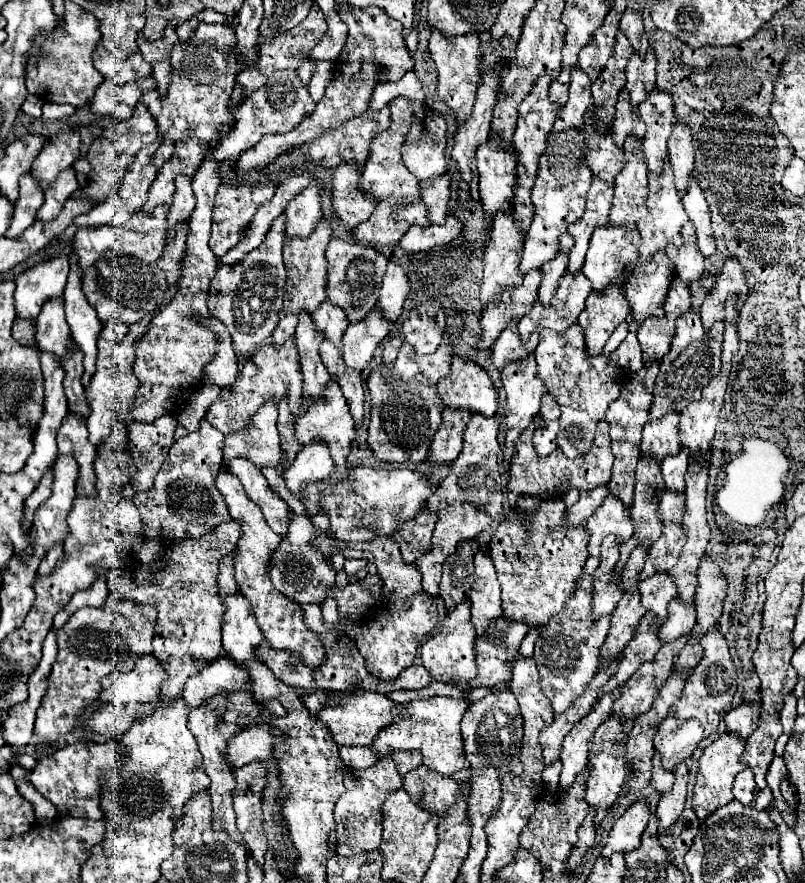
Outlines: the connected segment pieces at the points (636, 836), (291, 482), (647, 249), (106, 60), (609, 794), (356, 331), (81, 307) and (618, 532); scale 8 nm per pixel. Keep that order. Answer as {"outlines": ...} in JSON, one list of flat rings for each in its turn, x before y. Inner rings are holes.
{"outlines":[[[638,800,636,804,632,804,612,826,608,834,608,842,602,850,602,856,610,858,616,852,628,854,636,850,636,846,640,848,640,838,648,824,648,818,650,818,650,808,644,800]],[[310,444,298,452,292,466,282,472,282,478,286,480,286,488,296,498,302,498,304,486,326,480,332,472,332,466,334,466,334,462,328,454,328,446]],[[668,162,664,164,662,174,656,174,656,178,650,178,650,186,648,186,648,198,646,198,646,208,648,208,648,218,642,218,636,226,640,232,640,258,652,258,652,254,656,254,658,250,666,248,668,244,674,242,674,238,680,238,680,228,684,226,684,222,688,222,688,216,684,212,684,206,676,194,674,182,672,182,672,170,668,166]],[[102,40,98,42,96,54,94,54,94,66,110,80,118,82,118,84,126,84,126,82,138,82,146,76,152,74,152,66,148,66,148,62,140,56,140,54,132,54,126,60,116,62,114,56,110,56,110,52,104,50]],[[608,718,604,724,598,726,594,736,588,742,588,782,586,782,586,798,588,804,592,804,592,810,596,812,598,822,602,822,610,810,610,806,616,802,622,782,626,776,626,766,624,766,624,742,628,736,628,730,632,728,632,722,620,722,616,718]],[[376,310,370,312,364,320,350,324,344,332,346,366,362,372,370,364,376,346,388,336,390,330,392,330,392,324,384,322,384,318,380,318,380,312]],[[72,258,72,262,70,262,68,284,64,290,64,306,66,306,66,320,70,324,72,338,84,352,82,384,88,390,90,378,94,374,96,344,98,344,98,334,102,330,102,324,96,318,96,312,88,306,84,292,80,290,80,270,76,270,76,258]],[[610,494,604,498,602,506,588,518,586,528,590,530,590,540,588,540,590,556,600,554,600,544,606,536,612,534,616,536,618,544,624,544,634,534,630,514,624,510,622,502,618,498,612,498]]]}

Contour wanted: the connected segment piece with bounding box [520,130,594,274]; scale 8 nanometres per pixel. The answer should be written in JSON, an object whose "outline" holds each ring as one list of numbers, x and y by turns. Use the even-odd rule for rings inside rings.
{"outline":[[566,130,556,134,548,142,548,150,544,150,544,158,540,158,540,168,536,176,536,184,532,188,532,204,534,218,530,230,524,240,524,252,520,260,520,272,528,274,530,270,540,270,542,264,552,260,558,254,558,238,566,228,584,214,586,192,592,186,592,172,584,166,586,142,584,134,578,130]]}

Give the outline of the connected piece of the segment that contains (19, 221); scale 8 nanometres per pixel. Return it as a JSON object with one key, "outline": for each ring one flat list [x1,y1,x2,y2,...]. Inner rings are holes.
{"outline":[[26,174,26,178,22,178,22,182,20,182,20,198,16,202,12,224,6,232,6,238,22,236,22,232,34,224,36,212,40,210,42,202,44,202,44,194,40,194,40,188,36,186,34,178,30,178,30,174]]}

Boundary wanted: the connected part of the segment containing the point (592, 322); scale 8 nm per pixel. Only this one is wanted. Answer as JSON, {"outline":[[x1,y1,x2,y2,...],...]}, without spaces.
{"outline":[[592,292,586,300,584,312,578,316,578,326,584,332,588,356,600,356,604,344,620,322,628,316,628,302,624,294,596,294]]}

